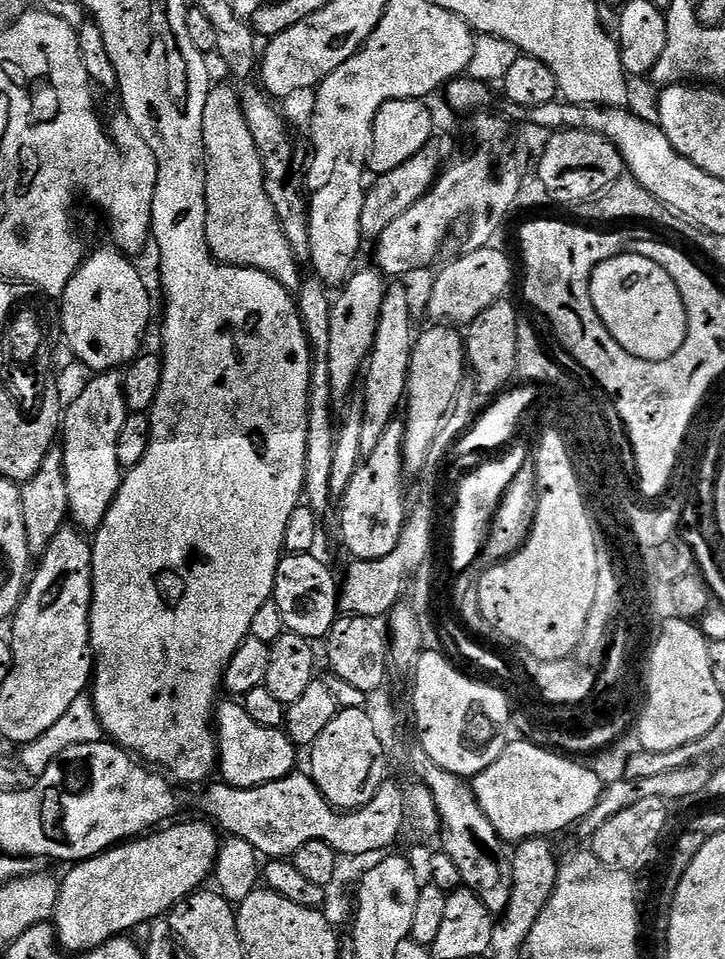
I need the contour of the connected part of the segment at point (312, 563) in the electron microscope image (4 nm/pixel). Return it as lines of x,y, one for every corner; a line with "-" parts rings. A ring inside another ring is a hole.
297,552
280,557
272,591
278,610
282,610
285,629
291,635
304,636
310,642
323,641
341,615
338,576
331,572
316,554

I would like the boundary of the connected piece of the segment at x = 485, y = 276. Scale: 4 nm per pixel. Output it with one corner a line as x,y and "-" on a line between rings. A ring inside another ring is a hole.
496,247
472,248
465,256
458,257
453,264
448,264
441,270
440,277
437,278
436,285
428,296
428,316
432,319
429,321
443,322
448,326
467,326
474,318
478,318
478,314
494,306
494,302
509,295
508,287
512,284
512,260
502,249

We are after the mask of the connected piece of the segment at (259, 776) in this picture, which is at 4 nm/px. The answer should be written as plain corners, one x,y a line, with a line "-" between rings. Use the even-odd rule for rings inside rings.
221,703
214,713
214,731
218,737
218,772
223,783
233,788
253,788
259,784
269,784
286,778
297,771
297,745
288,737
287,731
278,728
258,726
250,718
243,703

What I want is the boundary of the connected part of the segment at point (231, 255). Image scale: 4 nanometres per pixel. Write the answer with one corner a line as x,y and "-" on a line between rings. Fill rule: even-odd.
213,87
204,115
206,179
208,181
208,246
223,264
260,268
287,281
294,257
268,192
264,188
264,164
248,129
240,98
228,88

